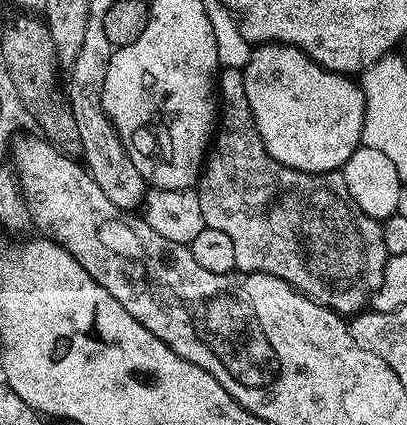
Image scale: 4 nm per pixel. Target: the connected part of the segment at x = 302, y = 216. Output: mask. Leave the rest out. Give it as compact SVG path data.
M224 68L219 75L219 118L215 124L216 134L209 148L209 153L203 168L203 174L195 188L195 193L199 197L199 209L203 213L203 221L211 229L219 229L219 233L227 233L231 240L231 246L235 249L235 261L238 271L258 271L264 275L274 275L283 281L287 281L298 291L316 300L317 303L324 304L325 307L332 308L343 317L352 317L366 306L371 294L380 288L385 276L385 262L389 260L387 249L383 245L383 229L378 220L372 219L347 193L347 181L340 170L336 171L296 171L290 167L283 167L263 145L263 137L259 137L259 129L253 120L251 109L247 105L247 89L245 88L245 73L242 69Z

